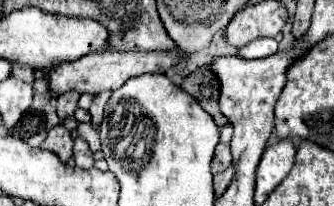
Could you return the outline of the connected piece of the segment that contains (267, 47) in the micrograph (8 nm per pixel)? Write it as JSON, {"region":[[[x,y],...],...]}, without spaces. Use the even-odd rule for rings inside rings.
{"region":[[[257,39],[257,41],[247,43],[243,49],[237,49],[235,55],[249,61],[249,59],[261,59],[261,57],[267,57],[273,53],[277,53],[277,41],[275,39]]]}

